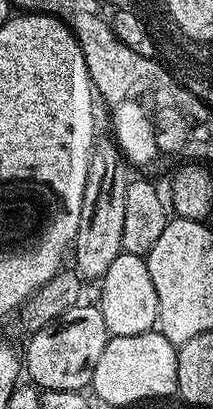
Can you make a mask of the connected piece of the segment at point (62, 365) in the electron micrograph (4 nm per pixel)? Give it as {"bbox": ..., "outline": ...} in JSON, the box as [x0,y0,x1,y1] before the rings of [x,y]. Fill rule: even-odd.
{"bbox":[22,306,110,392],"outline":[[[84,306],[66,309],[56,320],[27,336],[28,348],[22,351],[22,367],[37,388],[83,392],[91,384],[98,357],[102,357],[102,349],[106,349],[110,334],[99,306]]]}

